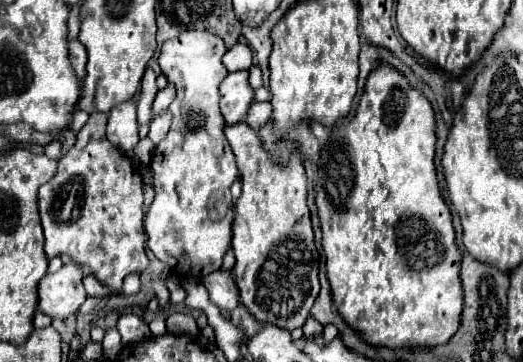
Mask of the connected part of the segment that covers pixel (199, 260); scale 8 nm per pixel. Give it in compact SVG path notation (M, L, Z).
M188 30L180 34L178 38L166 40L162 44L158 64L164 76L176 84L176 98L170 104L170 110L174 114L174 122L166 138L154 148L152 156L152 172L154 172L154 202L150 204L144 220L144 230L148 236L148 248L154 252L158 260L168 264L172 272L180 276L196 276L206 278L208 274L220 270L222 258L230 248L232 240L232 196L230 196L230 184L236 178L238 166L232 148L228 146L228 140L222 130L222 114L220 114L220 94L218 86L222 78L228 74L228 70L222 66L220 58L224 56L226 46L224 42L210 34L210 32L196 32Z

